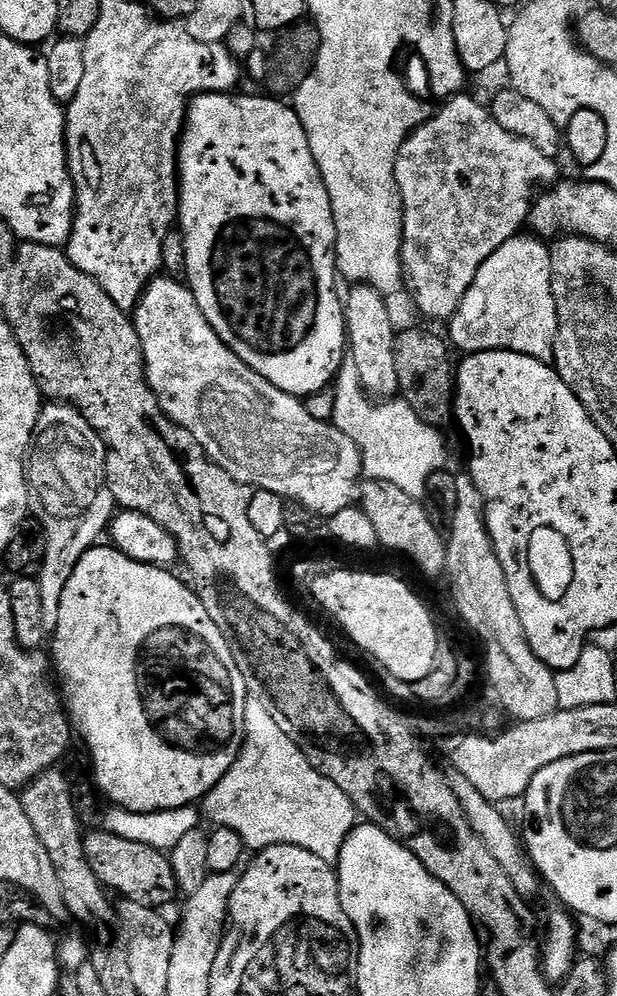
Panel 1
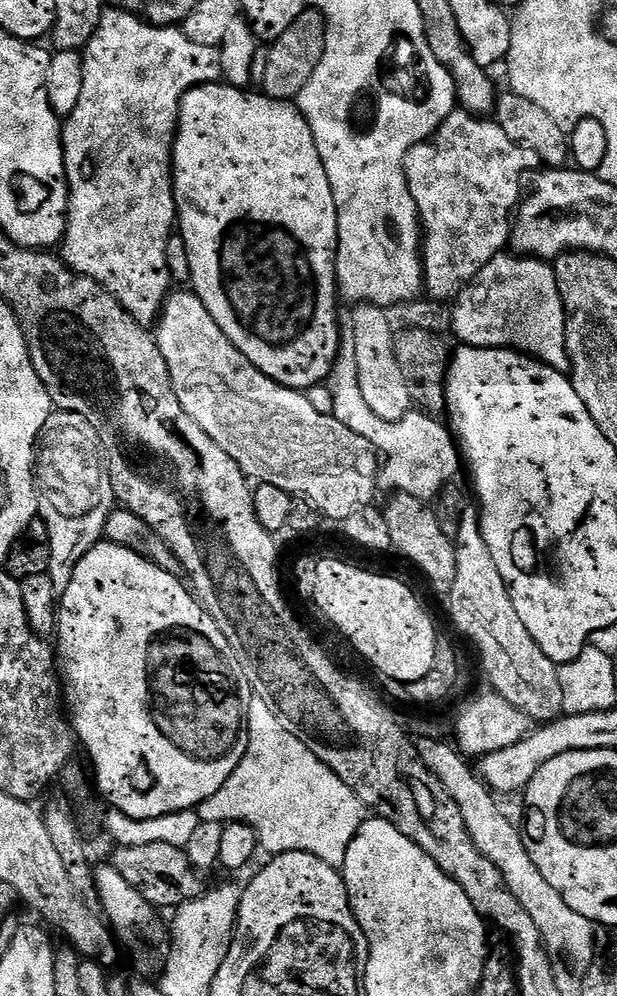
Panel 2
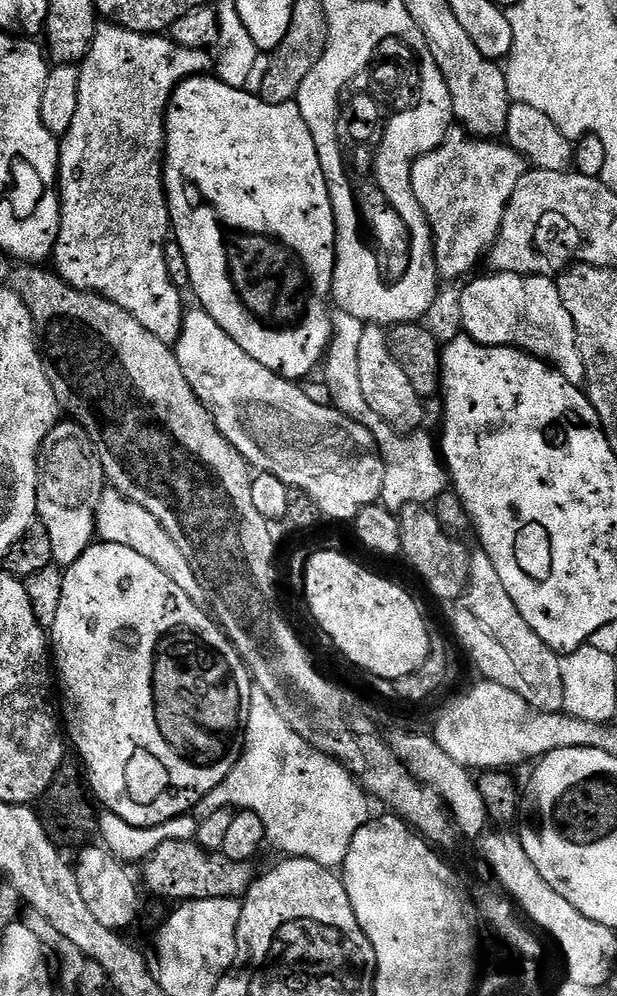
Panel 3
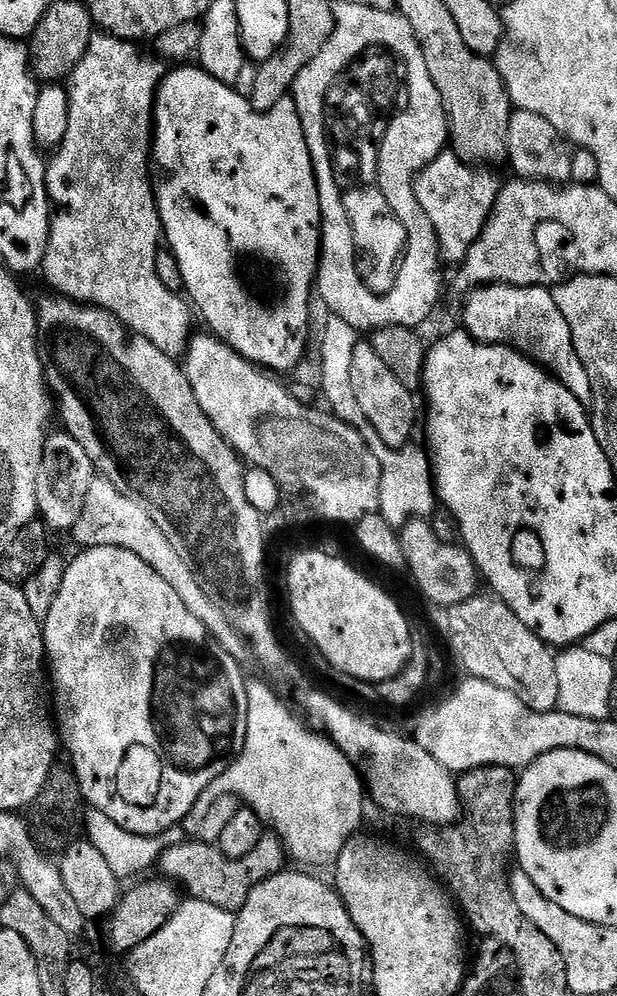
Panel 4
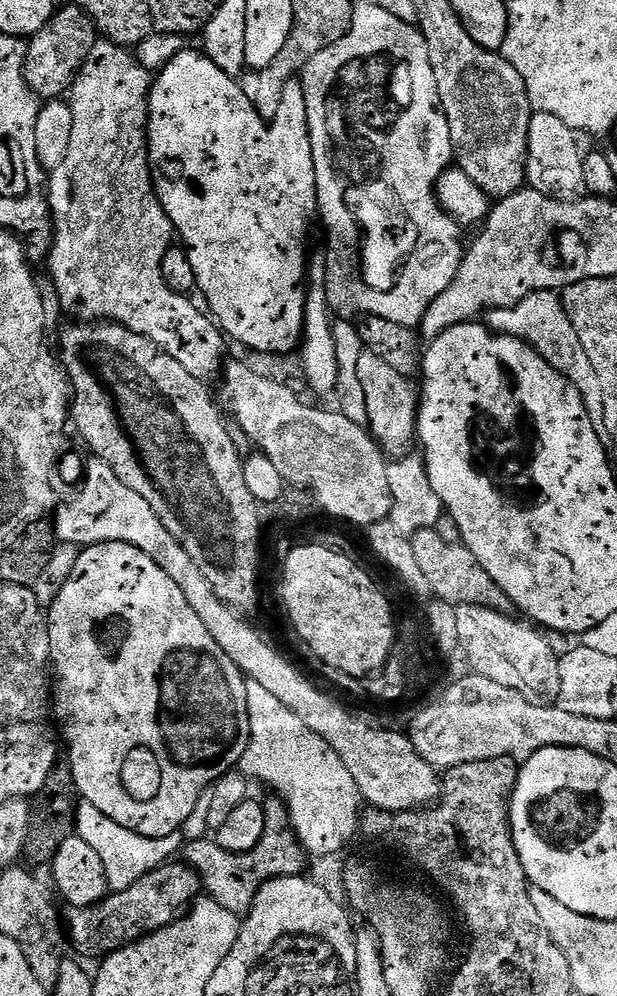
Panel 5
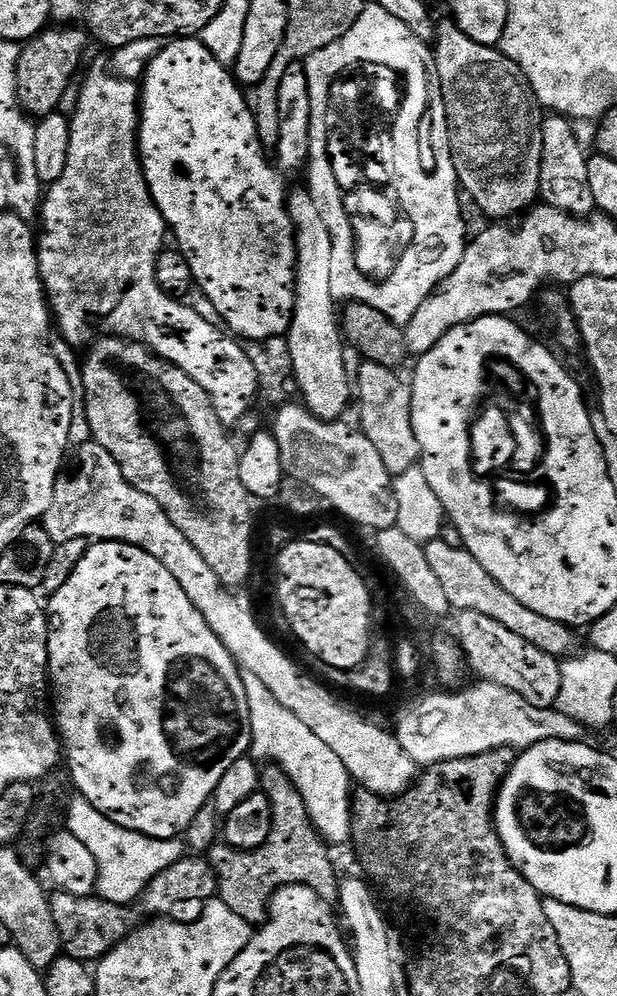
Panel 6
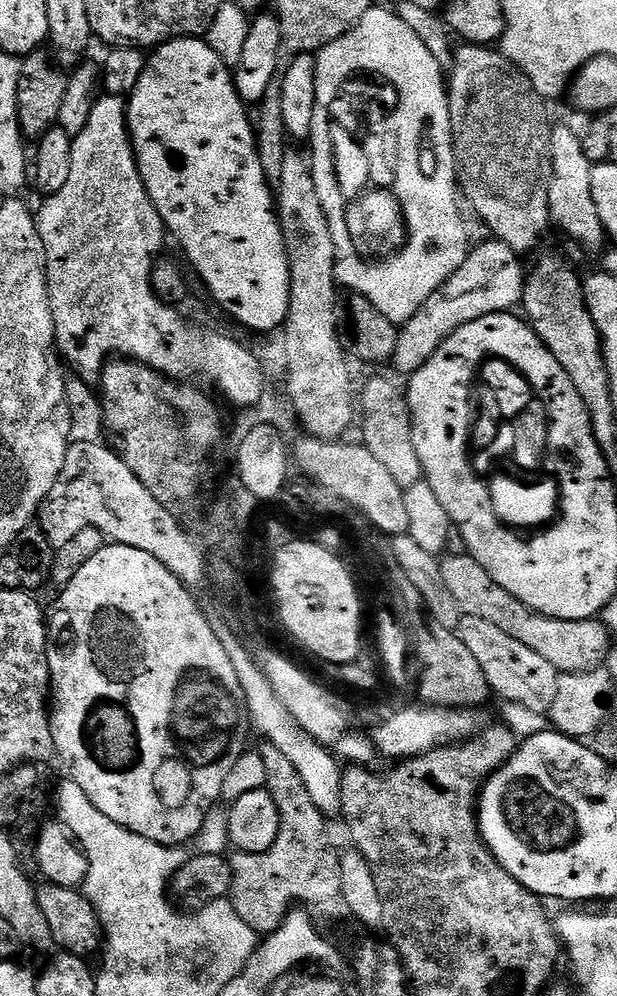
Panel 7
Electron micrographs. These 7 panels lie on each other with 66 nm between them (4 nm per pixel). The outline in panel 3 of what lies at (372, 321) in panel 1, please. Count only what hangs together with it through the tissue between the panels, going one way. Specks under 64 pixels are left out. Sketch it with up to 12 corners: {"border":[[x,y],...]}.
{"border":[[365,324],[355,383],[364,404],[400,434],[424,420],[425,401],[388,349]]}

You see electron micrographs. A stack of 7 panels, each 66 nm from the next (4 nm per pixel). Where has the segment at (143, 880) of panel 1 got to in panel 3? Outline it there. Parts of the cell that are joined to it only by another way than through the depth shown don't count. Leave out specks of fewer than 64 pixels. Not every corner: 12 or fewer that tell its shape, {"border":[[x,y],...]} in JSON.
{"border":[[192,840],[143,861],[143,887],[164,900],[243,897],[253,865]]}

